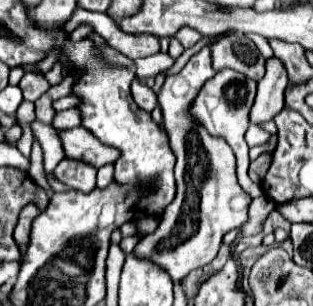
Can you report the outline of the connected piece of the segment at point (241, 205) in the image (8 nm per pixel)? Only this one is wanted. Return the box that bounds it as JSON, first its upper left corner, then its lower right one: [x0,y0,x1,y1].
[135,47,251,281]

